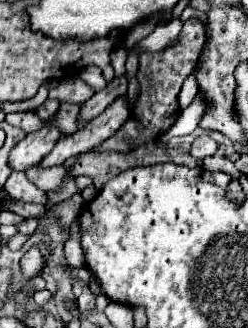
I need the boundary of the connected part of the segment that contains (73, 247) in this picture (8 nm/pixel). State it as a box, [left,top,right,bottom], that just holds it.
[66,219,86,267]

